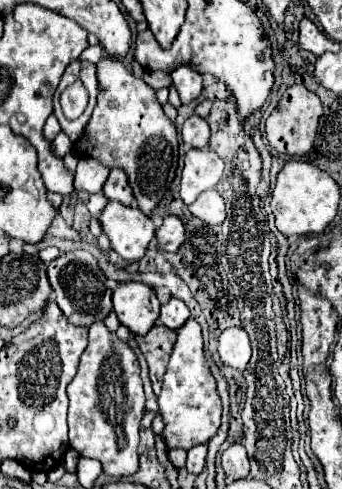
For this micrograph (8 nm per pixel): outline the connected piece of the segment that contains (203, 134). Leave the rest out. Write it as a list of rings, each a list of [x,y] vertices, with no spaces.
[[[192,114],[184,126],[182,126],[182,140],[190,148],[206,148],[210,140],[210,128],[208,122],[196,114]]]

